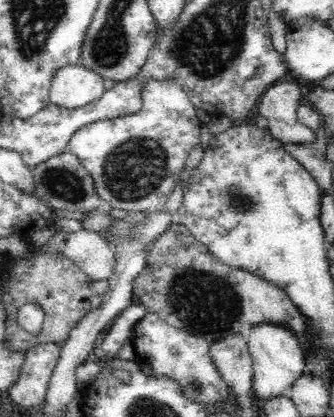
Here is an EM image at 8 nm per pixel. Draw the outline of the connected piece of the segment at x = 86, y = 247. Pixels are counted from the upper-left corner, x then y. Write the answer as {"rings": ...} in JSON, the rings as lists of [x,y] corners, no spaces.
{"rings":[[[58,231],[44,247],[58,248],[71,256],[92,279],[108,279],[115,269],[115,251],[107,239],[97,231]]]}

